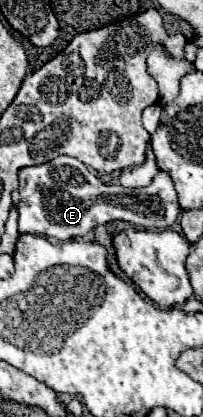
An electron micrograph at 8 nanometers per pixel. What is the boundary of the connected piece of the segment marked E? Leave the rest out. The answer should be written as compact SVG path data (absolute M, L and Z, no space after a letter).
M58 156L52 162L22 168L18 172L18 182L20 234L42 234L46 238L72 240L110 220L126 220L140 228L166 230L180 214L174 182L170 174L160 168L148 186L124 188L120 184L104 184L98 174L84 166L78 158Z

